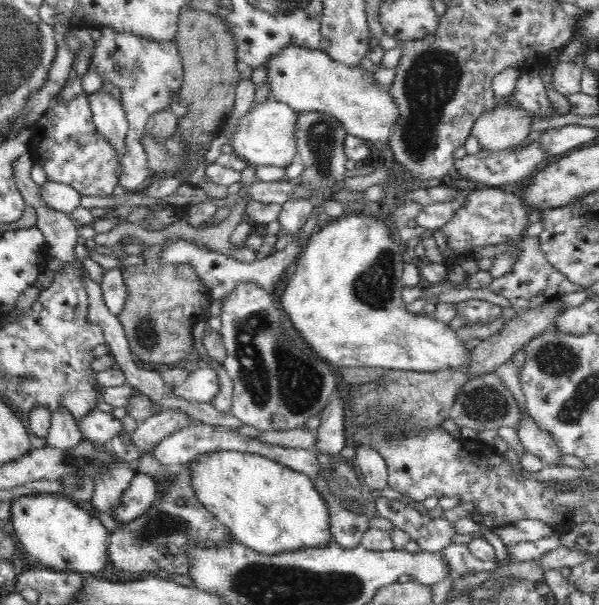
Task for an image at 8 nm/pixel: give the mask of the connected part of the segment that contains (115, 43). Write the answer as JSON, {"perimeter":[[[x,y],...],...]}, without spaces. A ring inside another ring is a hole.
{"perimeter":[[[101,26],[96,32],[93,53],[89,58],[89,68],[104,81],[108,80],[121,89],[120,103],[126,112],[129,130],[125,137],[126,151],[121,157],[122,173],[117,185],[126,192],[142,190],[147,182],[149,165],[141,137],[145,132],[148,118],[161,109],[170,108],[172,93],[179,97],[179,89],[184,78],[184,65],[175,40],[156,41],[136,34],[118,32],[110,26]]]}

